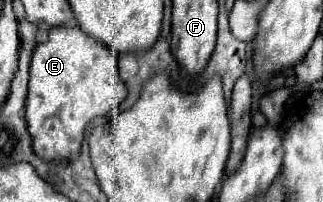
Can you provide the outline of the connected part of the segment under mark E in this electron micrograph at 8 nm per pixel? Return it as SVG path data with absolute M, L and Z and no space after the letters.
M53 27L49 31L47 41L39 43L31 67L29 67L29 95L25 103L25 119L27 129L33 141L33 151L45 161L69 161L69 157L79 155L81 141L85 137L87 125L95 117L107 115L113 107L117 107L127 97L127 87L119 77L116 53L107 49L107 45L95 41L87 33L75 27Z

